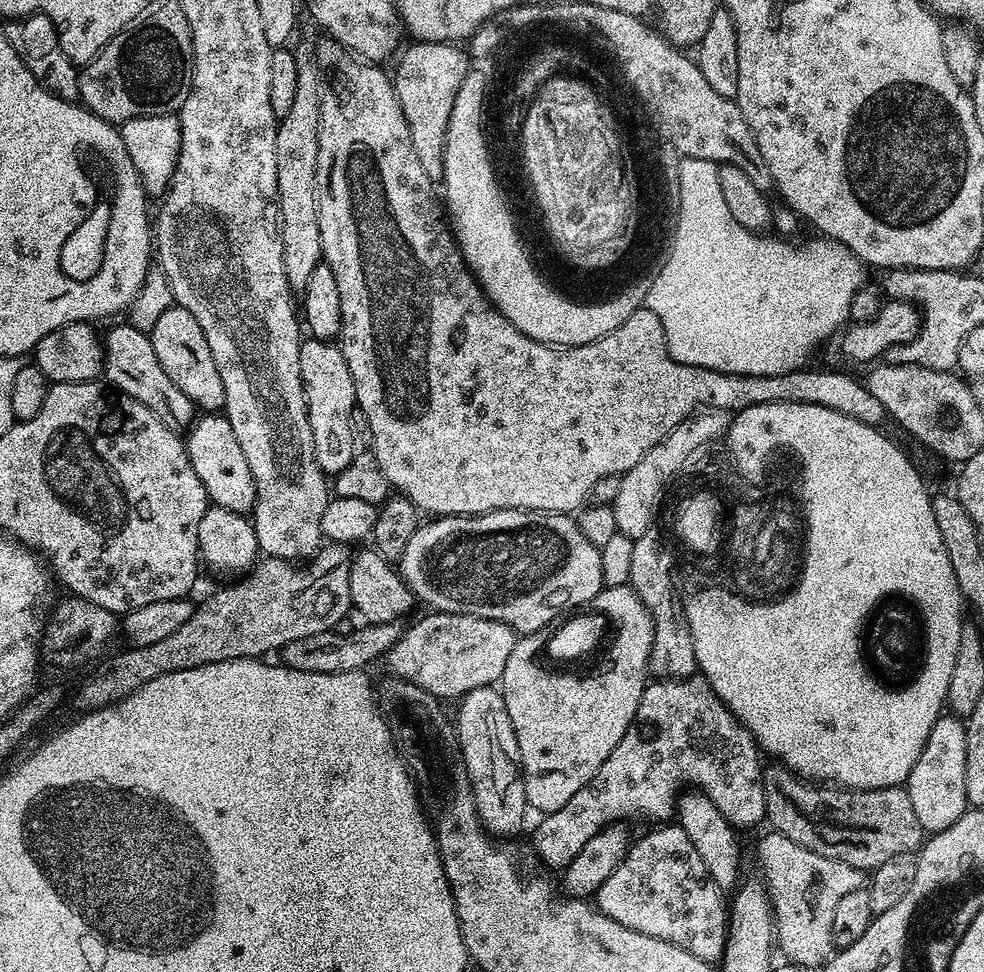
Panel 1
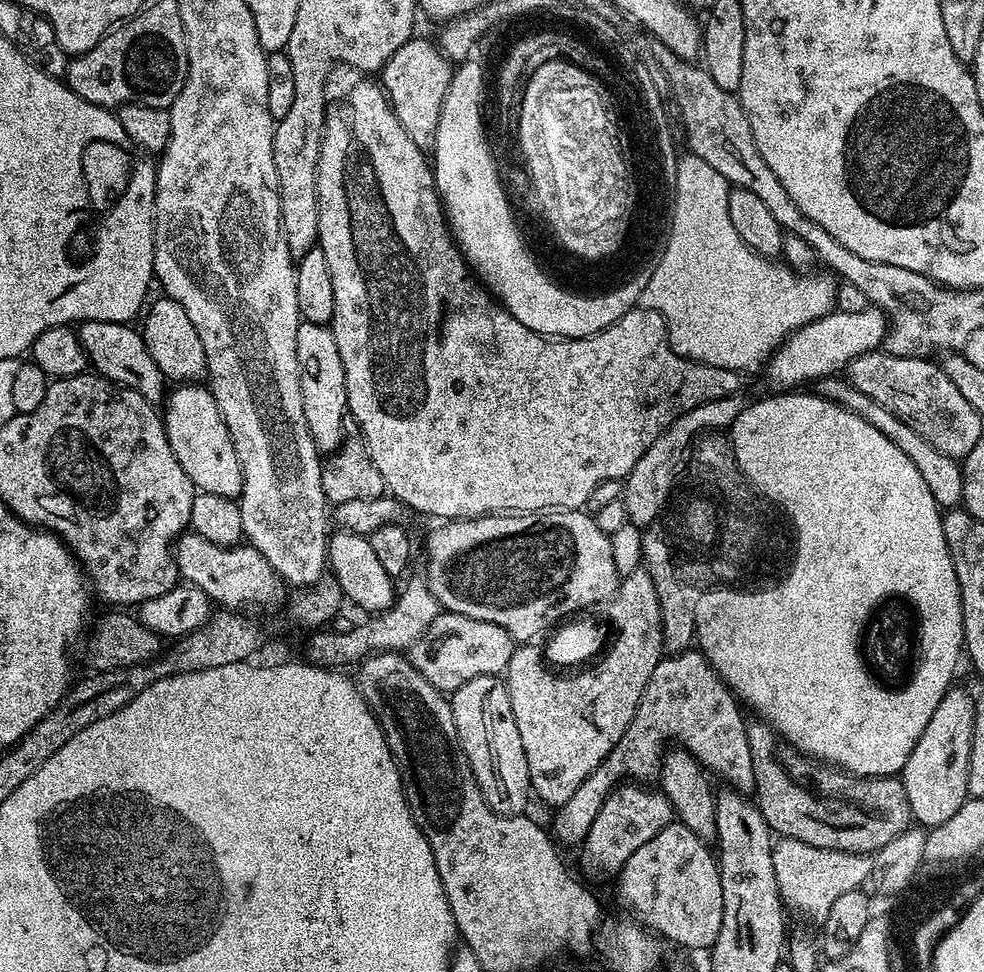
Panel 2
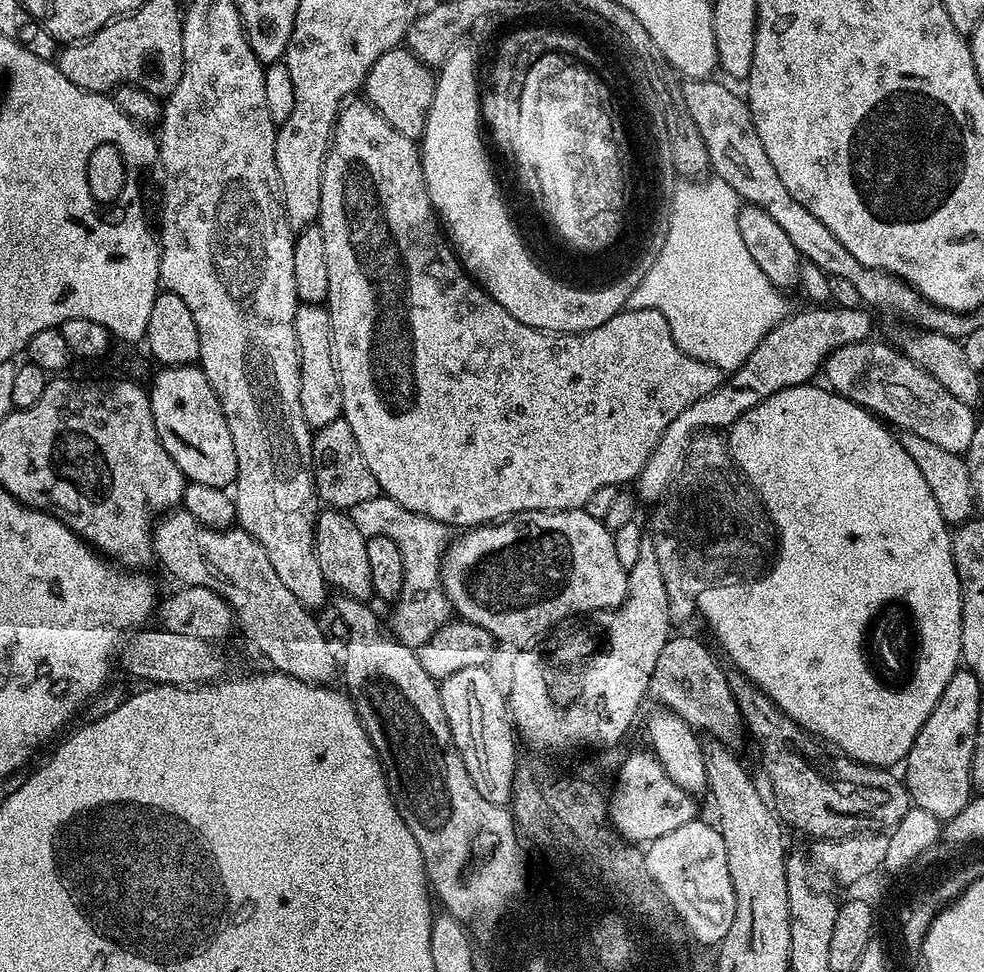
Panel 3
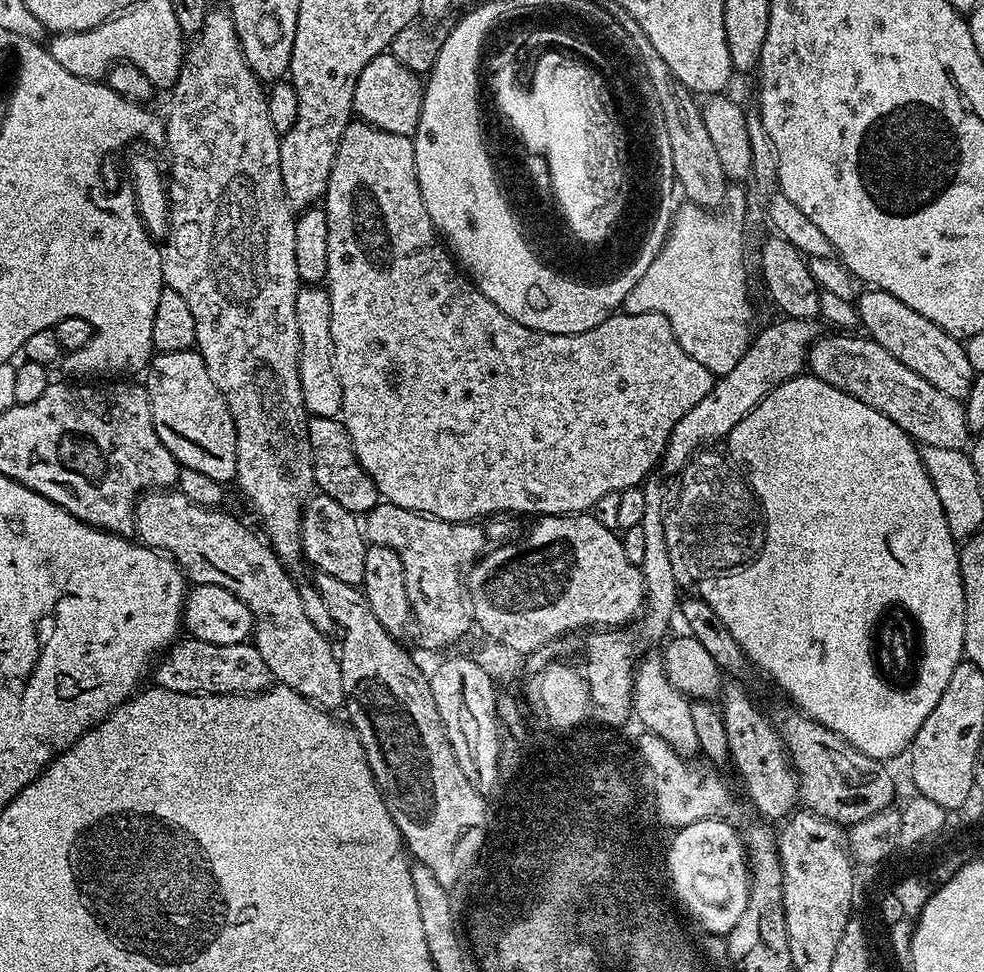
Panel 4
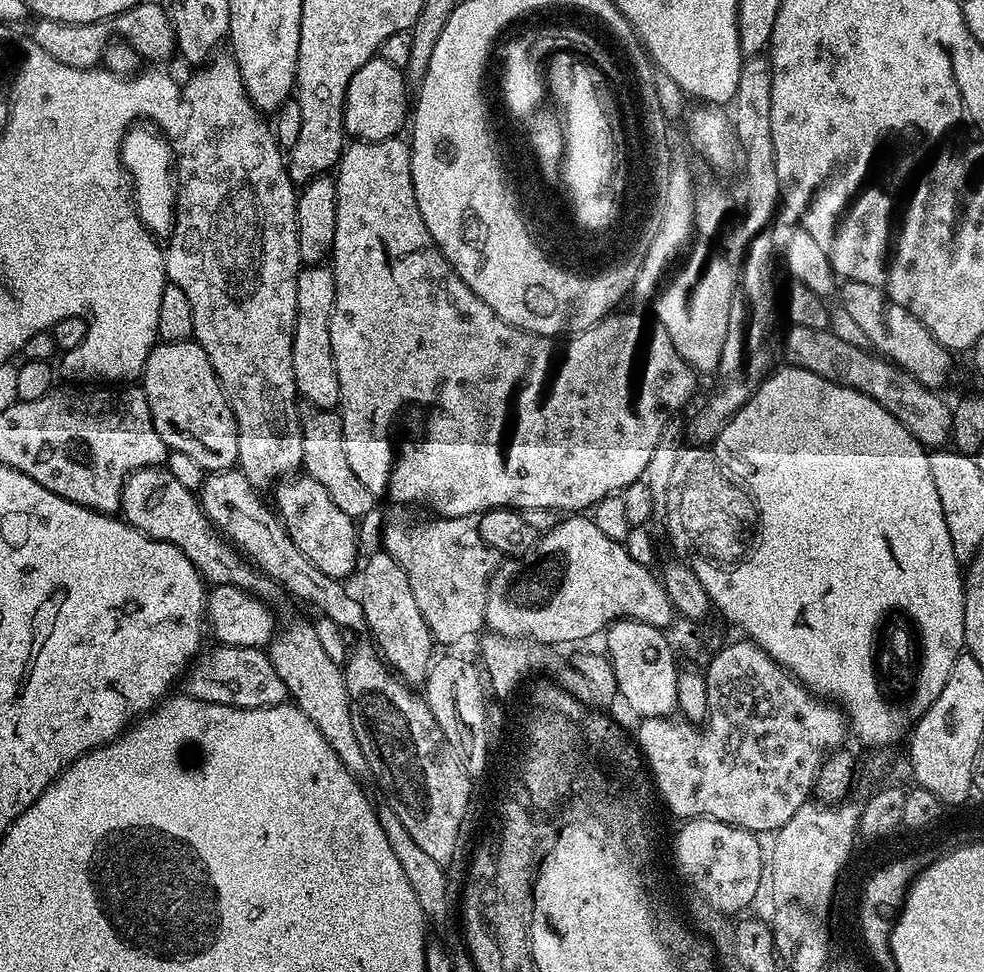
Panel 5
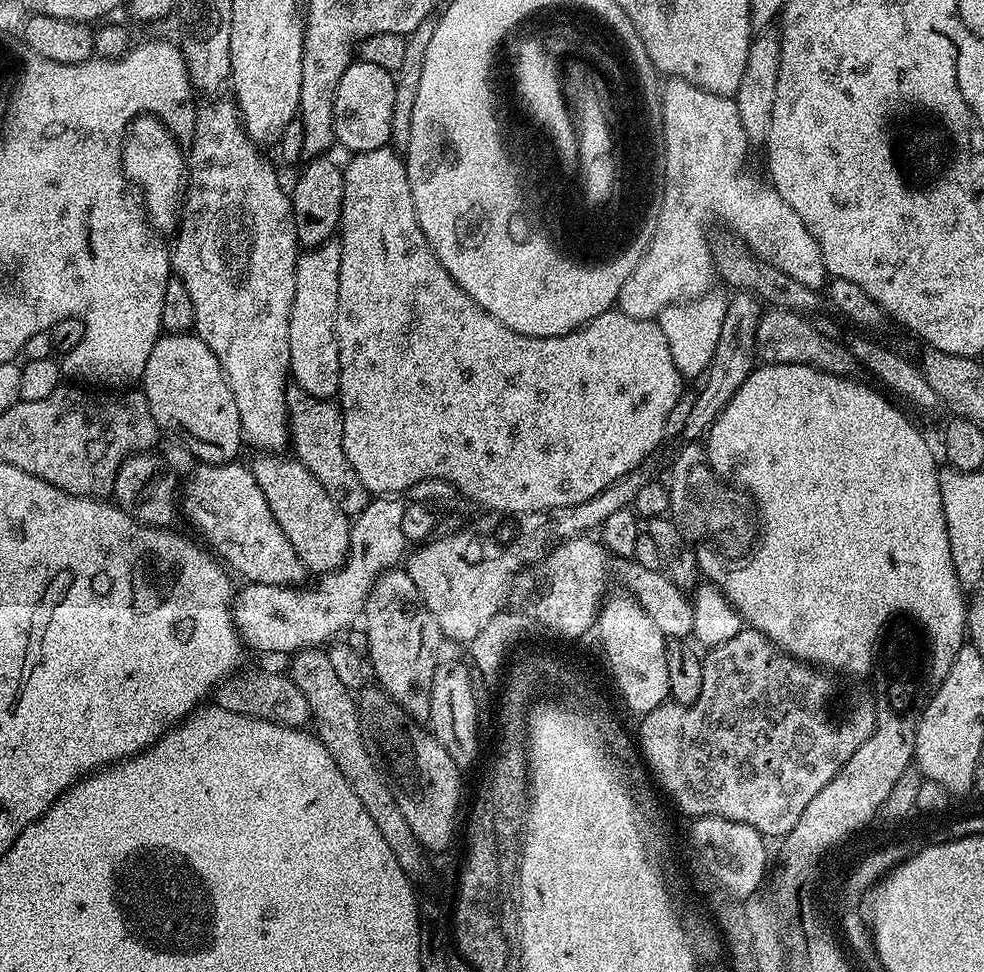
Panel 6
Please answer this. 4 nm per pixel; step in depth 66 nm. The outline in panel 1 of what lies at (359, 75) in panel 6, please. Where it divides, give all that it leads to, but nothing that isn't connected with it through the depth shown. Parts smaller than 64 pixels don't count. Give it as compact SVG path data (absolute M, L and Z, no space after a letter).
M412 42L404 53L399 53L400 61L396 64L396 72L394 71L392 85L398 98L398 106L402 106L406 126L410 130L410 142L414 142L414 154L418 154L418 162L422 162L422 170L426 170L426 178L433 182L443 181L444 142L450 110L458 94L458 86L462 86L470 71L469 53L464 53L460 48L463 47L452 42Z

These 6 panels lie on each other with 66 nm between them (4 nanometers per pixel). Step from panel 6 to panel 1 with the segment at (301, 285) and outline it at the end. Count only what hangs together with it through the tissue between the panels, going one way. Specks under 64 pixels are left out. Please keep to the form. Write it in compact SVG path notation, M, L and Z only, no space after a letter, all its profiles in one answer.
M311 338L305 339L301 343L298 366L302 370L304 404L308 408L308 421L314 438L314 458L326 474L341 472L355 458L358 451L356 440L352 437L352 412L354 416L356 391L354 390L354 378L350 378L350 366L346 366L346 358L335 343Z

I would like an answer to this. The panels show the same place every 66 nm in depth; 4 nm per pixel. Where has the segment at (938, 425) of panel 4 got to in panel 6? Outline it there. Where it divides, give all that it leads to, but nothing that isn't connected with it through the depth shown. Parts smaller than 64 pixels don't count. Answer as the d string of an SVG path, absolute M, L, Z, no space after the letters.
M768 310L758 322L756 355L765 364L801 364L829 372L835 376L851 377L858 363L845 343L826 338L815 329L813 321L801 313L785 310Z

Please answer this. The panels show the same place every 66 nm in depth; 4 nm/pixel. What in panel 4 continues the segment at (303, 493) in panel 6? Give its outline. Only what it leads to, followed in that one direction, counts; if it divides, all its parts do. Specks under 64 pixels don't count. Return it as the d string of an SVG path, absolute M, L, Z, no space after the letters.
M316 494L305 503L300 518L300 547L303 559L313 564L316 572L330 574L342 582L362 585L362 566L366 562L366 537L357 513L338 506L334 498Z

